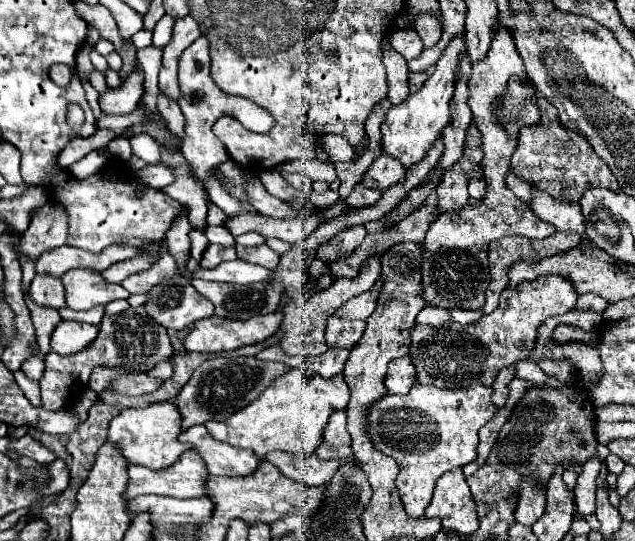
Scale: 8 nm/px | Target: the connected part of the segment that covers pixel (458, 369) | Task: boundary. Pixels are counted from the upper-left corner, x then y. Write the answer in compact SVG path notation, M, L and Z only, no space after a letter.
M539 276L537 280L521 282L517 288L505 288L499 308L473 324L461 326L447 322L439 328L415 324L411 330L409 358L415 364L417 382L437 388L465 388L471 382L491 386L501 368L531 356L541 324L551 316L567 314L575 302L577 294L569 280L561 276Z

